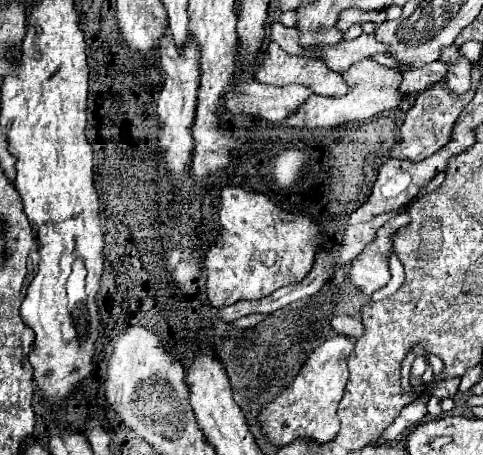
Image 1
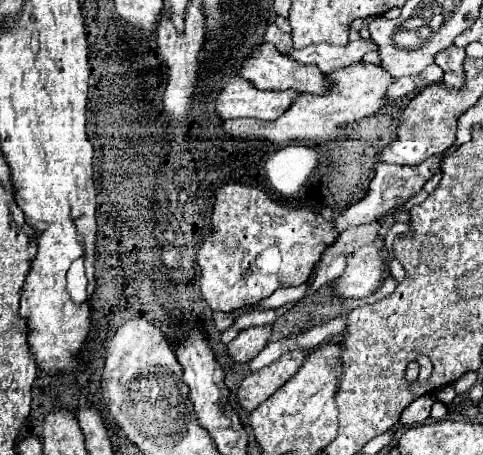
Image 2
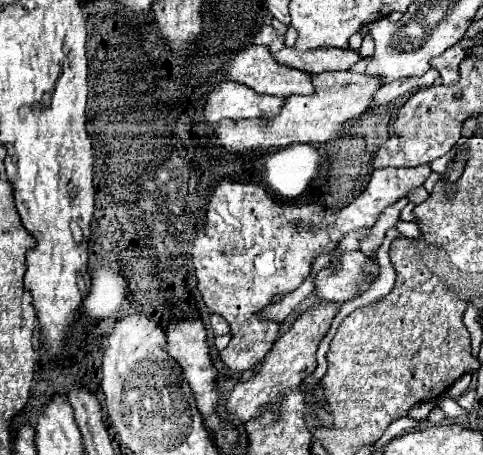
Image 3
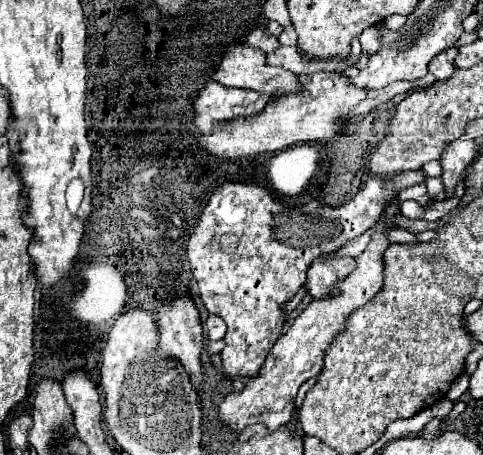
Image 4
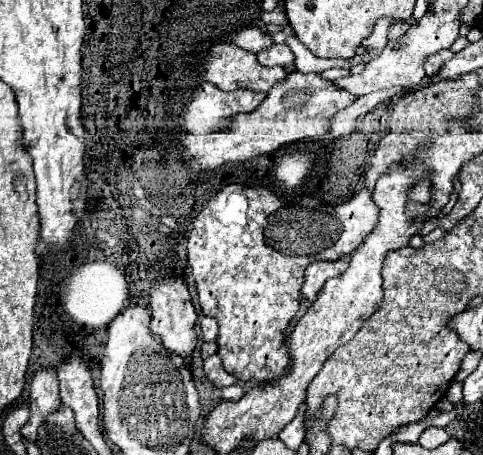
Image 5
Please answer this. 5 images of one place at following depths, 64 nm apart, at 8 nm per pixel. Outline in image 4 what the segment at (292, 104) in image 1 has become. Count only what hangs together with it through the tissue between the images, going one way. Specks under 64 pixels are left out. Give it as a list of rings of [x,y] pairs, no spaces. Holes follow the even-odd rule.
[[[208,82],[200,90],[193,104],[194,126],[204,126],[216,120],[232,120],[236,116],[252,116],[264,110],[268,96],[242,90],[242,88],[224,88],[218,82]]]

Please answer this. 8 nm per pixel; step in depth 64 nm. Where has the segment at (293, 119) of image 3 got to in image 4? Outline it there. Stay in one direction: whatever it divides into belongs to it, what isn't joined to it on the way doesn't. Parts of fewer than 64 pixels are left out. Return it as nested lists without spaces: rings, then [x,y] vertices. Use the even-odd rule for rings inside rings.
[[[314,72],[312,76],[300,76],[300,84],[304,84],[304,92],[288,92],[288,96],[272,96],[272,104],[260,112],[260,116],[240,116],[236,120],[228,120],[222,126],[216,126],[212,134],[198,136],[196,144],[206,150],[216,160],[232,160],[244,158],[250,154],[262,152],[278,152],[296,142],[310,140],[328,140],[338,128],[336,120],[348,114],[356,104],[366,98],[366,90],[350,84],[346,76],[336,72]]]

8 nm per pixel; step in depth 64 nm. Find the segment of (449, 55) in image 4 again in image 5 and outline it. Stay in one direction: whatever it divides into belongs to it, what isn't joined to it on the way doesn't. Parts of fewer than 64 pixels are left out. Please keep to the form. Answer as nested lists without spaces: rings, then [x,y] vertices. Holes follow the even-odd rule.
[[[444,50],[444,52],[438,52],[436,56],[428,56],[428,60],[424,62],[424,70],[426,70],[426,74],[428,74],[428,76],[434,76],[434,74],[442,68],[444,60],[450,60],[452,56],[454,56],[452,50]]]

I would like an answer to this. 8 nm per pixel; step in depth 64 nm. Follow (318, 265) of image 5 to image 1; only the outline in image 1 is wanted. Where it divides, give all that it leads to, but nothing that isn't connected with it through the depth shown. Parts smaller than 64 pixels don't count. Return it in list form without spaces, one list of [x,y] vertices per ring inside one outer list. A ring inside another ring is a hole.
[[[406,212],[398,214],[388,224],[384,224],[380,228],[376,240],[372,244],[368,244],[356,260],[352,260],[350,282],[364,296],[372,296],[376,290],[380,290],[388,284],[388,280],[390,280],[388,254],[392,250],[392,232],[396,232],[404,224],[408,224]]]

